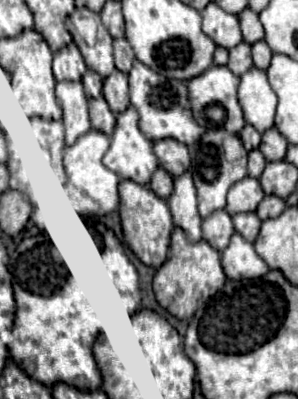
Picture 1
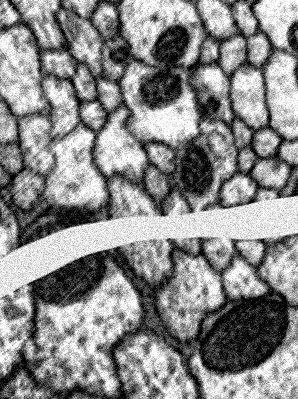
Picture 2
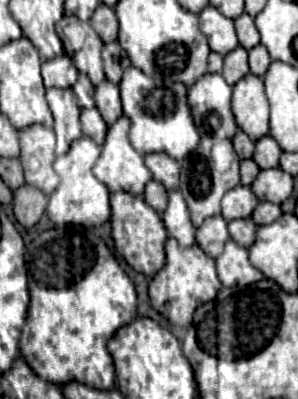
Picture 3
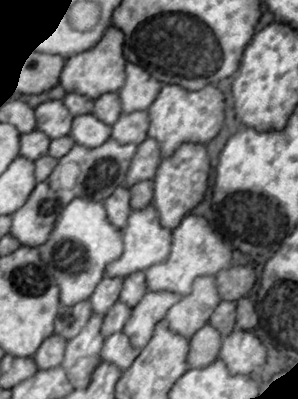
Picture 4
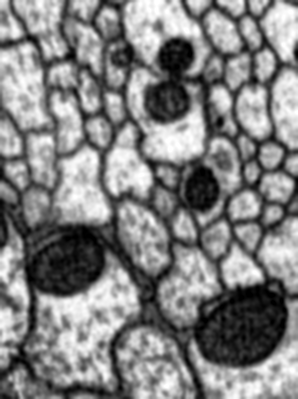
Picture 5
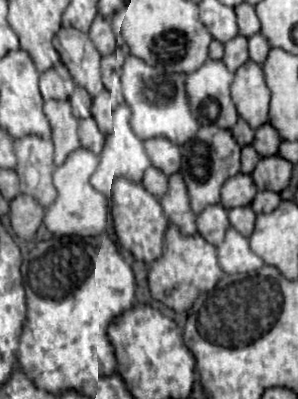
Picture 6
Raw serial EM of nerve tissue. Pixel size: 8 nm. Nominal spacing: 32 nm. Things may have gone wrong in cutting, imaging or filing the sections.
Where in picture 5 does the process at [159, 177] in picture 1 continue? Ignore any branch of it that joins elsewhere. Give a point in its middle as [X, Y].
[165, 202]

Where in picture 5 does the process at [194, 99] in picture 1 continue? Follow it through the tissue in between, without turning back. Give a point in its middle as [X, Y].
[220, 100]

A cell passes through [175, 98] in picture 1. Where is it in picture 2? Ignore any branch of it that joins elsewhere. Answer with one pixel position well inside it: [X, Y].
[165, 110]

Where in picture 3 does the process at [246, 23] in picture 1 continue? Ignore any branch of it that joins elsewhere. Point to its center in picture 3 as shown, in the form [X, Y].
[249, 38]

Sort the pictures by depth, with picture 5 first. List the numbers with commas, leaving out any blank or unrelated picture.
5, 2, 4, 3, 6, 1

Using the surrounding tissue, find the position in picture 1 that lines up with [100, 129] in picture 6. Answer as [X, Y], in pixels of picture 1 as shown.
[112, 110]

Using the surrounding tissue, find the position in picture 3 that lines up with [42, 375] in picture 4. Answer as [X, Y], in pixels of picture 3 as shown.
[95, 1]

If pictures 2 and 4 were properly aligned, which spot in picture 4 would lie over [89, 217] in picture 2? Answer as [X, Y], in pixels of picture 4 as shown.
[211, 216]

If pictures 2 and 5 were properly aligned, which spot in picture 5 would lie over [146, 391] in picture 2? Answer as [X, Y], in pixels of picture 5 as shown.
[143, 381]

